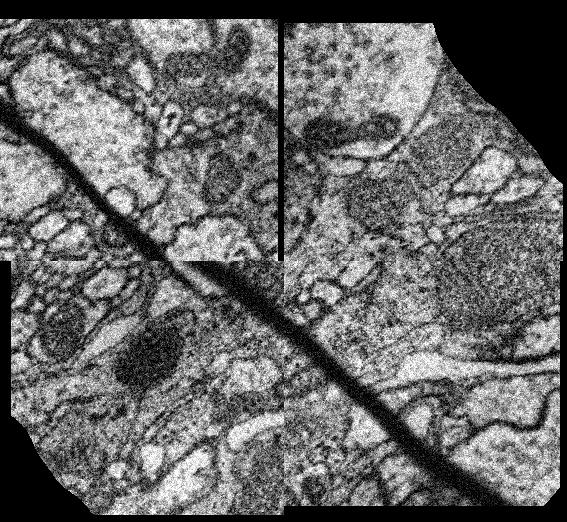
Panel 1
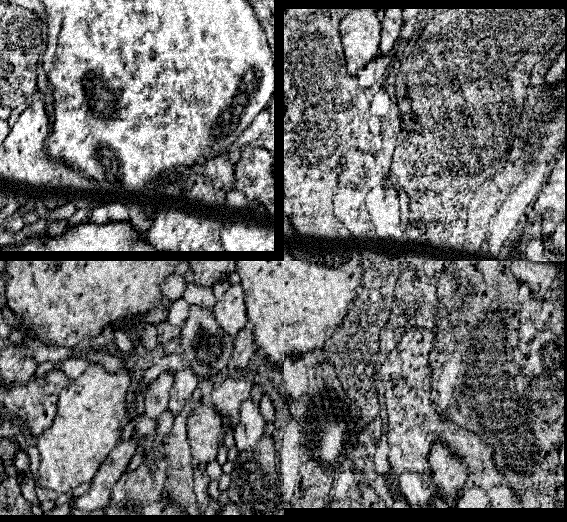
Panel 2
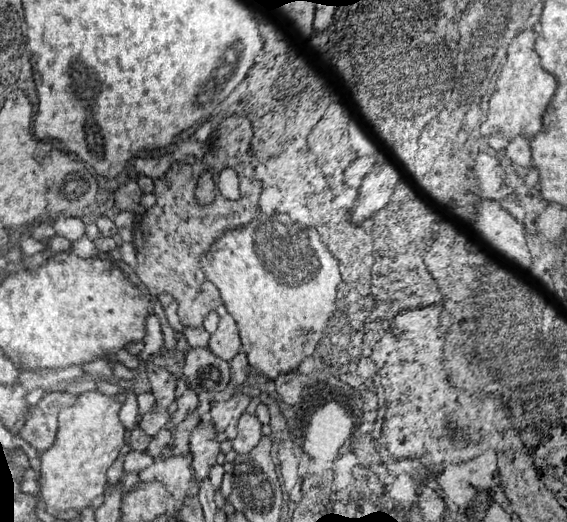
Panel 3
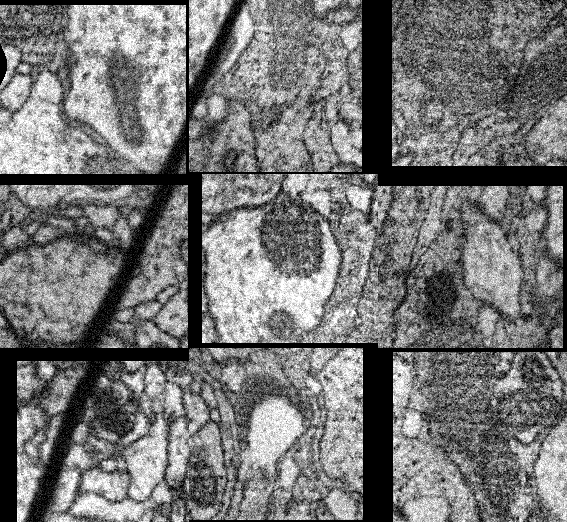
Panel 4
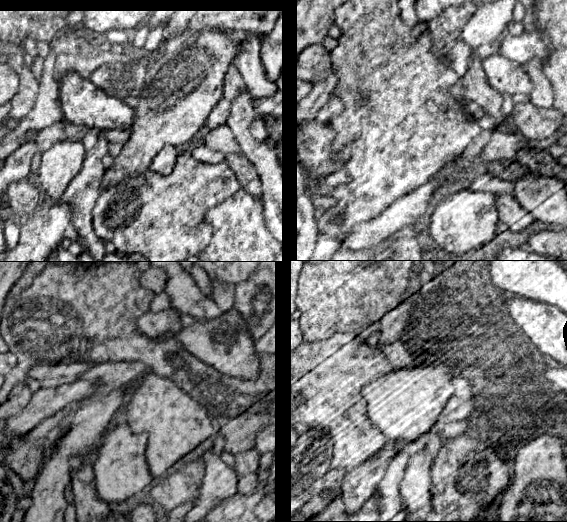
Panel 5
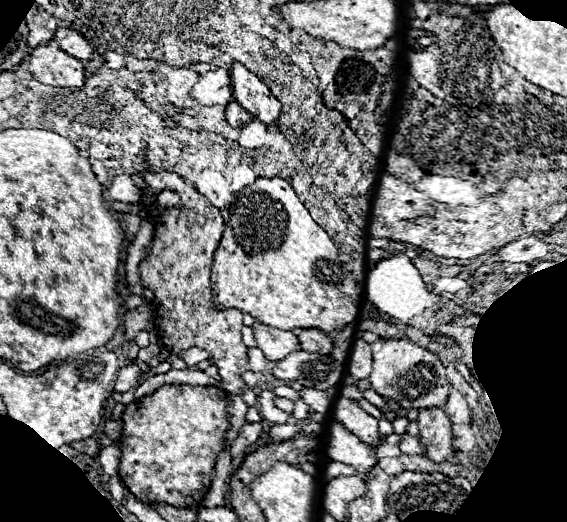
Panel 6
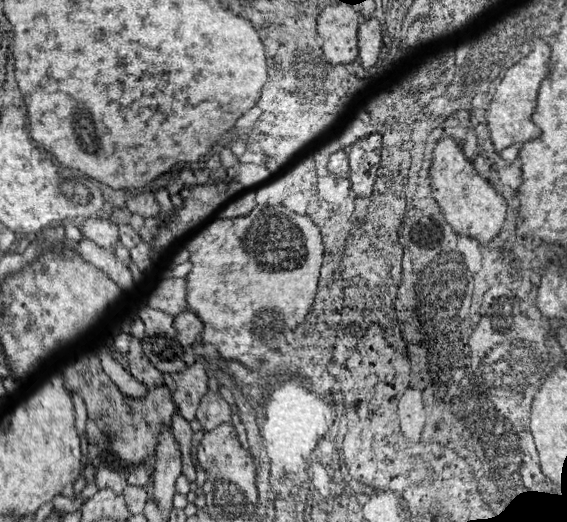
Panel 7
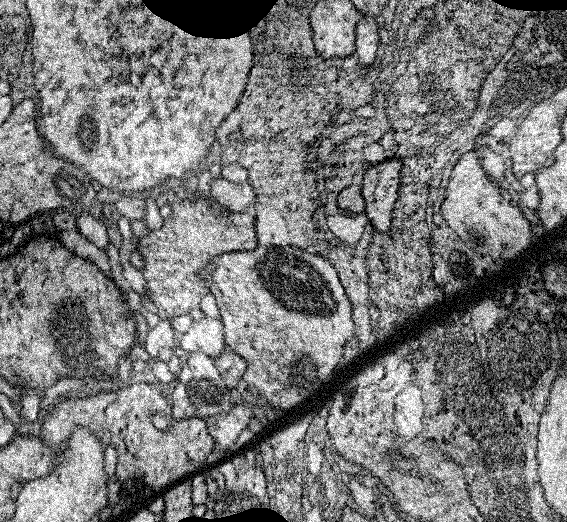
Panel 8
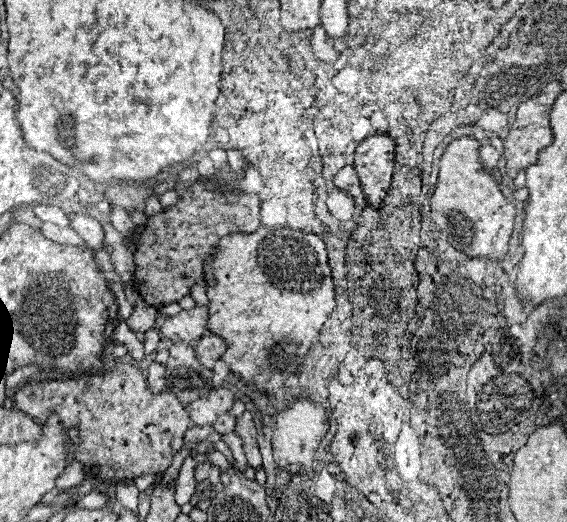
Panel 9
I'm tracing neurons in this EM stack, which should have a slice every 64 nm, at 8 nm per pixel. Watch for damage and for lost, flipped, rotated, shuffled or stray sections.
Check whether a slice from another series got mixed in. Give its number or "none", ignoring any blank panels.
5

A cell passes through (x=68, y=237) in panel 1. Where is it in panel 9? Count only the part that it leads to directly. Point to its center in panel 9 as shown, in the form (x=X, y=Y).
(x=156, y=375)

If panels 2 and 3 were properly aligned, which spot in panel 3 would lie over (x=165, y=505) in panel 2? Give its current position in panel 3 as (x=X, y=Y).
(x=173, y=510)

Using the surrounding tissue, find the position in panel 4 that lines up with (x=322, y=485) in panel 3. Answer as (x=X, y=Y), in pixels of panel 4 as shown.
(x=264, y=484)

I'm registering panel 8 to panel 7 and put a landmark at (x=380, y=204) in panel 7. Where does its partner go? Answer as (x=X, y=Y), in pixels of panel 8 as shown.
(x=403, y=241)

